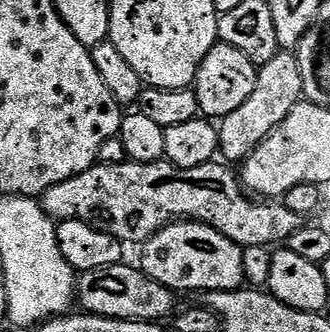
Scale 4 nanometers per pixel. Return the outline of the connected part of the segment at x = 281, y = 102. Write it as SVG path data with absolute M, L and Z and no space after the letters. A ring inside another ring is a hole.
M278 52L267 64L259 67L255 92L251 92L251 100L243 104L243 108L235 108L231 116L220 119L217 126L219 136L219 154L226 163L244 163L255 148L270 134L282 120L303 100L303 76L297 63L296 53Z

